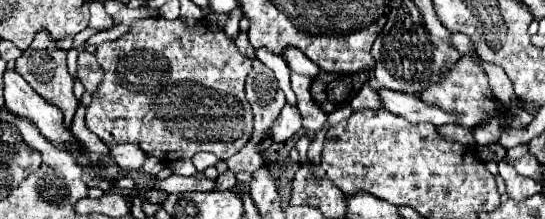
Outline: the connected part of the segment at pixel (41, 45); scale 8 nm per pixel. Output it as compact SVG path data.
M40 31L36 35L36 39L32 41L32 45L22 53L22 57L16 61L16 71L28 81L28 85L40 95L44 97L48 103L56 105L62 115L64 115L64 127L70 129L72 127L72 117L74 111L78 107L78 99L72 93L72 75L68 73L66 67L66 51L56 49L56 43L48 37L48 33Z

